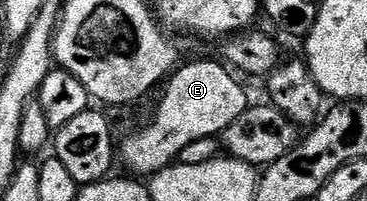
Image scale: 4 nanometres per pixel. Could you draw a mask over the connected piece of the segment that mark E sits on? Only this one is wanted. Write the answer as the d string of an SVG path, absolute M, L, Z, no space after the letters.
M216 62L180 65L166 79L159 107L155 110L155 119L148 126L133 131L124 142L122 139L121 162L132 170L132 175L150 176L159 173L166 166L172 165L179 153L187 145L193 144L193 140L222 135L223 130L229 128L229 124L233 124L233 120L237 120L237 116L247 110L249 99L238 82L240 79L226 65Z

